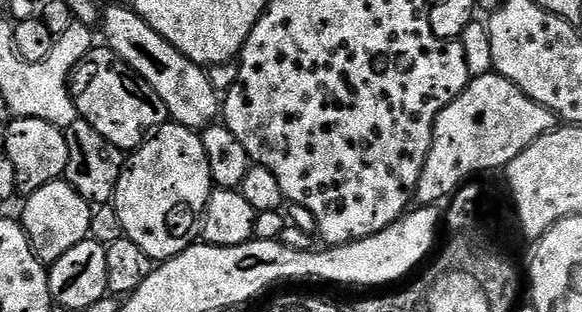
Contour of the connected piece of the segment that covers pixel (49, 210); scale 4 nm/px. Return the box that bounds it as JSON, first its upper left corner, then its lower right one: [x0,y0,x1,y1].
[21,179,93,266]

